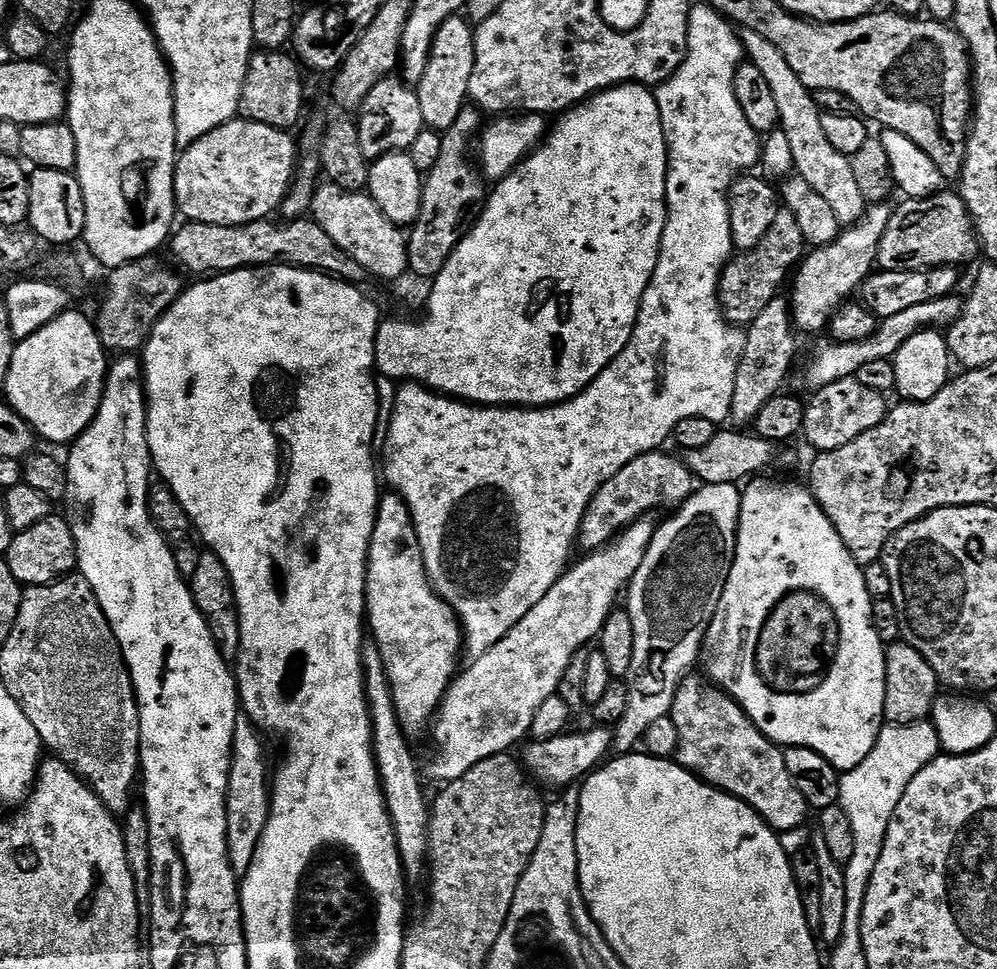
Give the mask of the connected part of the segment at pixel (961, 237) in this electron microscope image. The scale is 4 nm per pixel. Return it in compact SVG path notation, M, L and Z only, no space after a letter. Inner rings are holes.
M941 190L932 196L923 198L904 198L901 204L893 207L892 217L886 226L886 234L882 234L880 249L876 255L876 263L883 271L901 272L902 270L922 270L923 268L947 268L961 266L972 260L980 252L980 239L976 236L976 227L972 216L968 213L966 202L959 191Z

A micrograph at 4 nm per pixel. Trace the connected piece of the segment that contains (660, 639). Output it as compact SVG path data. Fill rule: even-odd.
M706 484L697 487L692 495L671 513L665 524L661 523L642 566L634 574L626 589L626 611L634 622L634 662L626 677L628 685L628 709L614 728L614 748L617 753L628 754L636 743L643 741L652 724L669 715L672 699L681 680L689 675L692 663L697 663L704 647L704 636L718 610L722 590L728 581L728 572L736 556L736 531L740 521L741 489L735 484Z

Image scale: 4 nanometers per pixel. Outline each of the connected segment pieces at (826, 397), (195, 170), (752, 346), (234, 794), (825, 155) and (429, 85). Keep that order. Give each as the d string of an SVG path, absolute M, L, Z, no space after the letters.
M839 380L830 382L830 386L817 388L811 393L812 401L807 401L804 410L803 439L808 439L808 444L815 450L827 450L846 446L846 442L854 442L866 430L874 430L884 421L890 411L885 393L875 392L867 386L862 386L857 380Z
M237 118L187 145L179 153L174 174L179 215L193 224L218 226L269 219L284 203L298 167L296 144L288 136L283 128Z
M777 298L766 302L762 314L747 325L744 334L744 349L738 362L738 374L734 380L734 395L730 418L737 427L751 425L762 407L770 398L779 395L784 379L796 358L796 336L792 318L792 305L787 299Z
M247 718L236 723L232 743L232 769L228 779L228 857L237 873L247 872L271 808L270 784L264 780L264 744L261 733Z
M749 28L743 29L739 33L739 38L740 43L744 46L747 63L758 66L758 70L766 77L766 83L770 85L770 91L774 94L774 102L778 106L778 118L780 119L778 128L779 131L786 134L787 140L790 141L790 151L794 153L795 175L806 178L806 183L816 193L822 194L822 198L826 198L826 203L834 209L834 214L838 217L840 225L851 226L857 224L864 216L866 205L862 193L858 190L858 182L854 178L851 159L838 154L838 150L834 150L834 146L830 146L826 134L822 131L821 110L816 105L815 95L809 88L802 86L802 82L798 82L798 74L794 74L794 70L790 70L786 58L782 58L782 50L778 50L778 46L774 46L774 42L770 42L770 38L766 38Z
M457 14L442 26L436 28L432 39L432 49L426 62L426 70L415 85L418 94L418 106L422 106L424 127L443 133L454 126L458 114L466 106L468 100L468 83L470 74L474 74L476 61L476 34L473 25L463 15Z

